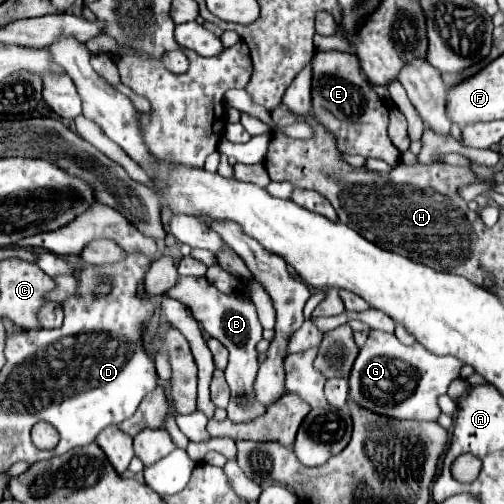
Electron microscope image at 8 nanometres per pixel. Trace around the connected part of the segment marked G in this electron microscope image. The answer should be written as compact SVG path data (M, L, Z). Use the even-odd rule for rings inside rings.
M371 331L355 359L349 377L349 395L355 403L375 413L397 419L435 421L441 413L437 397L447 393L449 383L459 377L461 365L463 363L455 357L439 357L435 353L429 353L421 343L407 347L399 343L391 333Z

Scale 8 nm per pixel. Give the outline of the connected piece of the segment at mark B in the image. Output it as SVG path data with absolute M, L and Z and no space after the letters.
M179 277L177 285L173 285L173 291L169 291L171 297L181 301L185 307L191 309L193 317L201 327L221 341L229 349L229 365L225 369L225 379L231 387L231 401L227 405L229 419L231 421L251 421L261 417L267 409L261 409L257 401L253 401L253 381L257 377L257 351L255 345L263 339L261 337L261 323L257 319L255 305L251 301L241 301L235 297L227 297L221 293L215 285L211 285L205 277Z

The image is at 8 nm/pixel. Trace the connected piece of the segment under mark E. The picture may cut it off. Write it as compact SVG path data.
M317 51L313 57L311 97L313 97L311 117L335 137L337 149L341 153L377 157L387 161L391 167L397 167L401 163L399 149L387 137L387 125L389 125L387 105L377 97L377 93L363 77L355 53Z

